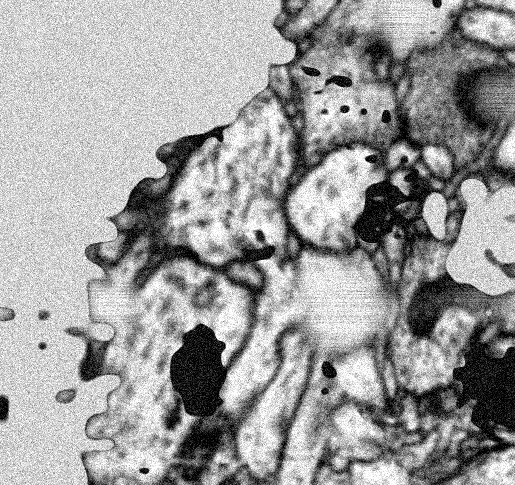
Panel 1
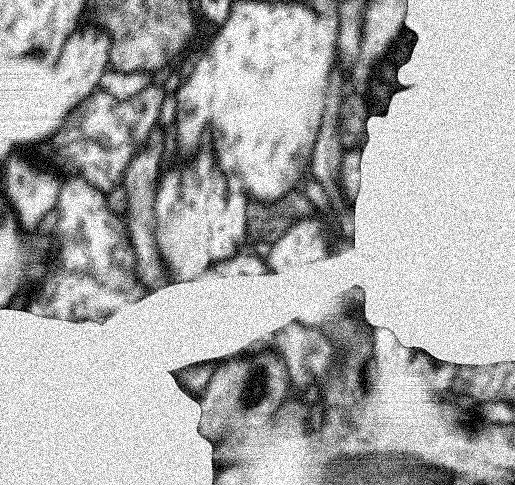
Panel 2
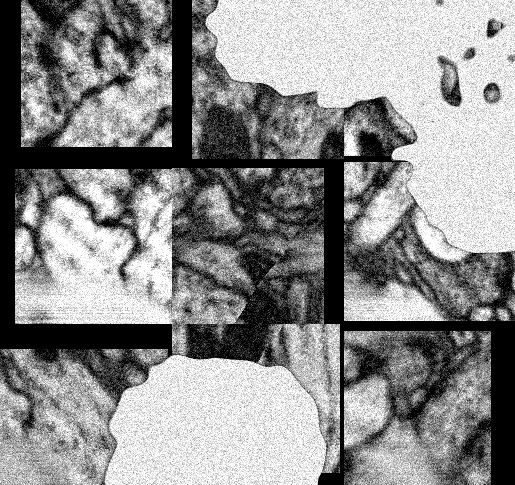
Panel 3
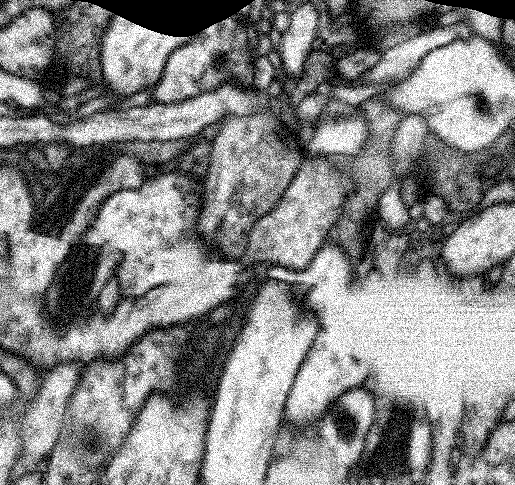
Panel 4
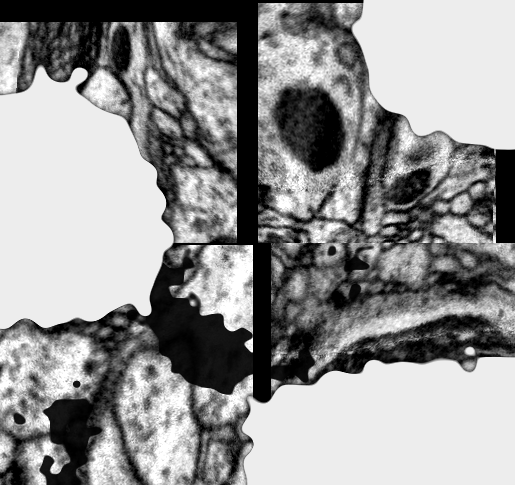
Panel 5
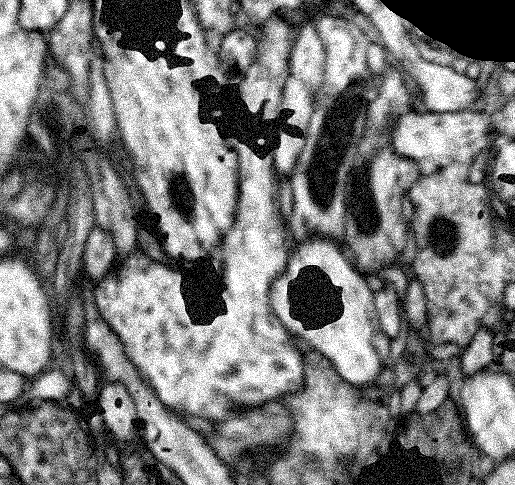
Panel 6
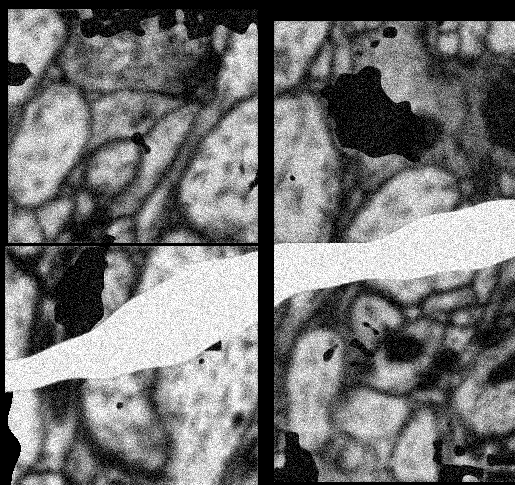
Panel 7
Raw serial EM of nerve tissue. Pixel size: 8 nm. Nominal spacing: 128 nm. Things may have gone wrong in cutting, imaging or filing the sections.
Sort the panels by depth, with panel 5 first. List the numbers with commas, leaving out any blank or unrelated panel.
5, 2, 7, 1, 6, 3, 4

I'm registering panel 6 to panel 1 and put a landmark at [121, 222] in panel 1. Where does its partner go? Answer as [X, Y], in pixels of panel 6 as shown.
[102, 296]

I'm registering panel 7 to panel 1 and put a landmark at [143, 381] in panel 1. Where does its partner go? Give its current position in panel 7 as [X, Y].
[192, 424]

